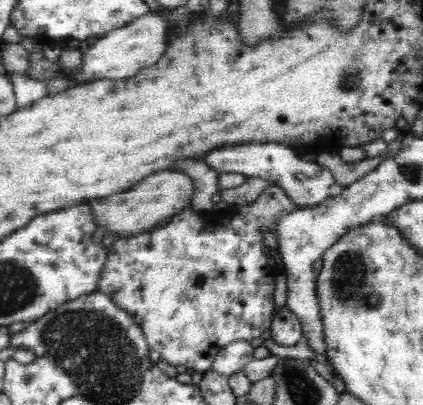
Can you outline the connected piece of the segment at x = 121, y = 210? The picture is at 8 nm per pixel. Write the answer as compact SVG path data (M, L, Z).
M160 170L128 190L94 201L91 205L95 224L107 233L129 237L152 229L154 224L165 222L188 207L194 194L194 181L184 173Z

